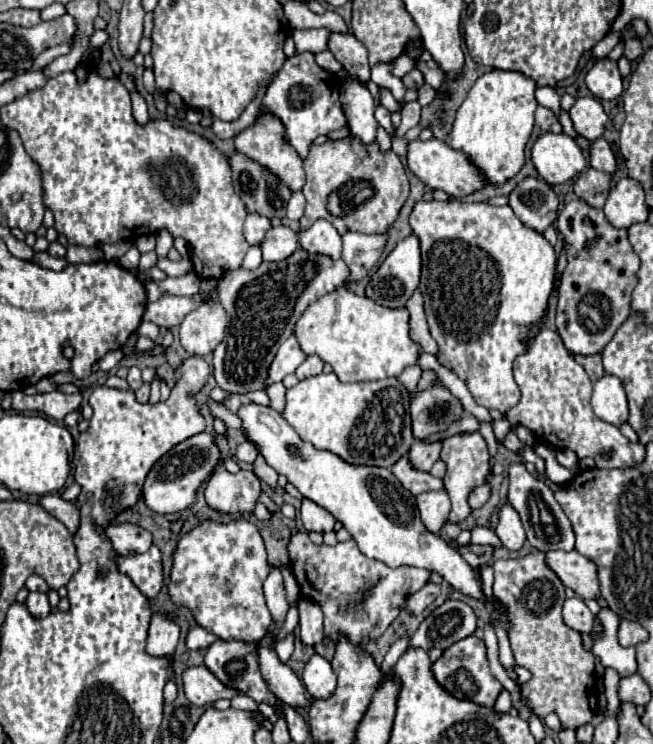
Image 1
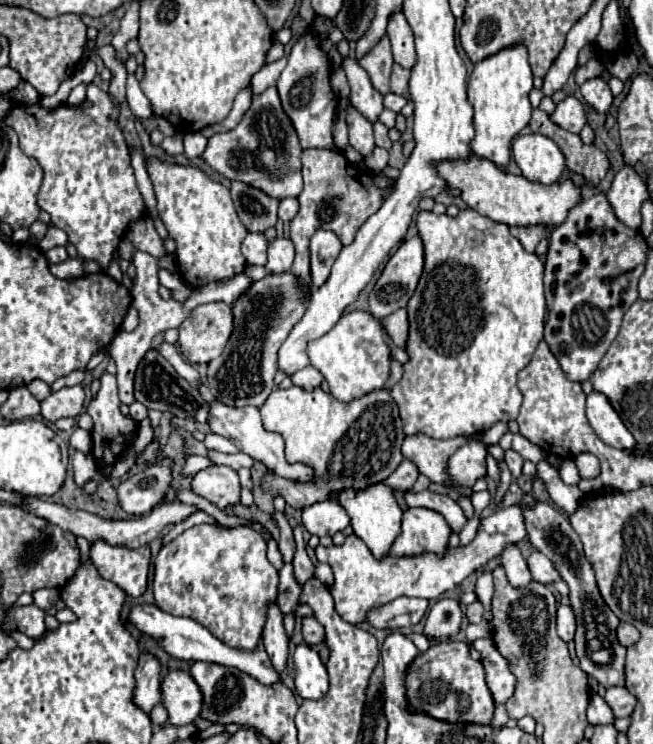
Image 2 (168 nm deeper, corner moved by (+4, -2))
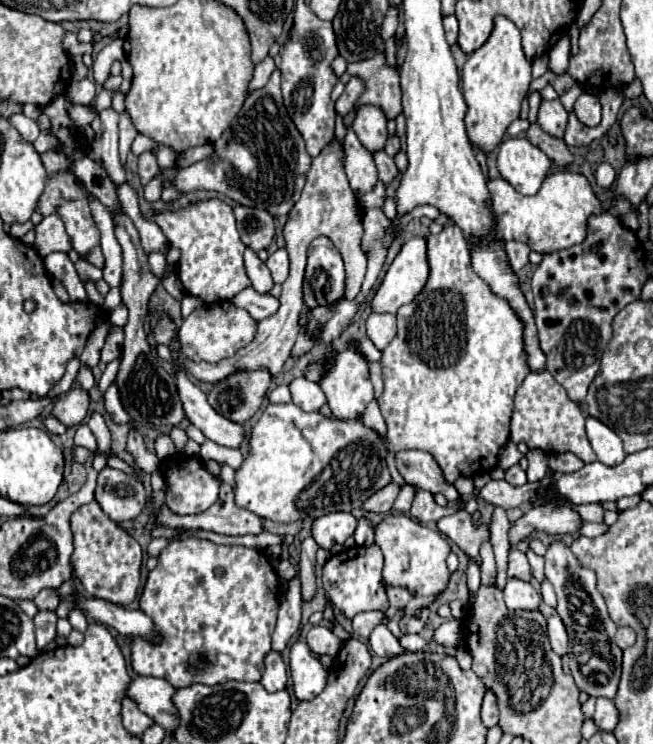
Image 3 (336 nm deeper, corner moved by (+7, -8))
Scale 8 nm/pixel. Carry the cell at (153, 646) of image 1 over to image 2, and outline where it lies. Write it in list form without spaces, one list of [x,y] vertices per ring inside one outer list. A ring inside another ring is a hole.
[[[142,652],[136,666],[136,690],[134,704],[138,704],[144,712],[150,712],[162,700],[162,664],[158,656],[150,652]]]

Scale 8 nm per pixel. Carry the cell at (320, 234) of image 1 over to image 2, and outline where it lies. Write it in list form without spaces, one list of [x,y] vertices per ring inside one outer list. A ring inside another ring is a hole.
[[[316,230],[310,238],[310,272],[314,290],[326,282],[330,268],[342,250],[342,242],[330,230]]]

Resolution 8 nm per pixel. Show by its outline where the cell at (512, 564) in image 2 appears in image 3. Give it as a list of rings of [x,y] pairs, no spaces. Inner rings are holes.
[[[509,578],[505,586],[505,604],[511,610],[537,610],[541,598],[539,592],[529,582]]]

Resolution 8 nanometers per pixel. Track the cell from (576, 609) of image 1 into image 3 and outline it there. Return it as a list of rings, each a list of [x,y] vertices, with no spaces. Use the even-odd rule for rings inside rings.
[[[551,616],[547,620],[547,636],[549,636],[549,642],[551,642],[551,648],[555,650],[555,654],[563,656],[567,652],[567,642],[569,642],[569,636],[563,628],[563,622],[559,620],[559,616]]]

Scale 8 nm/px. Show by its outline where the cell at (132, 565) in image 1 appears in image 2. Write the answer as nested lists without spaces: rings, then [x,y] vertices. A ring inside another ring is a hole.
[[[102,540],[90,548],[90,558],[98,568],[100,576],[118,584],[128,596],[138,598],[146,592],[148,568],[150,568],[150,546],[136,550],[124,546],[110,546]]]

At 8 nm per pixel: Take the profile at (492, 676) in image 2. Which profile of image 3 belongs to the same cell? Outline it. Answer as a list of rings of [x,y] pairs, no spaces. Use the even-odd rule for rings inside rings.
[[[487,690],[485,700],[483,700],[483,710],[481,710],[481,722],[487,728],[493,728],[499,722],[499,710],[497,710],[497,702],[495,702],[495,694],[491,690]]]

